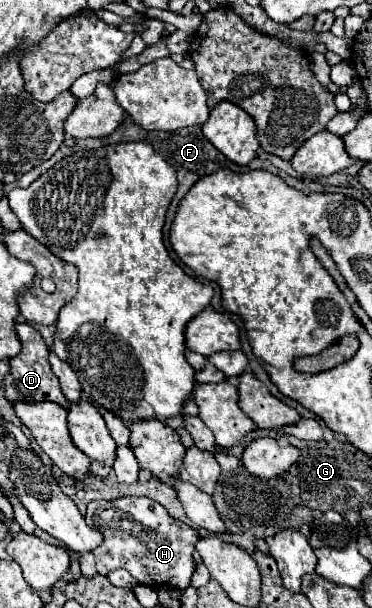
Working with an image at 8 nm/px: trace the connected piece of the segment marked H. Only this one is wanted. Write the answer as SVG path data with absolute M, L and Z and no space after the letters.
M148 497L90 501L86 523L98 529L104 537L102 545L92 551L96 557L96 571L100 575L108 575L108 571L112 569L126 569L142 585L176 589L188 587L194 573L192 553L198 541L198 531L170 517L160 503Z

